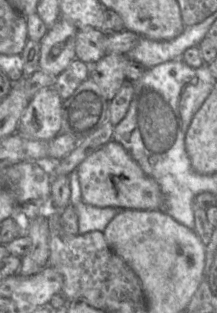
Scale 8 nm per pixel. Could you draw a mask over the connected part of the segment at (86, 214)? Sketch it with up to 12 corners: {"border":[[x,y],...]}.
{"border":[[77,170],[68,176],[78,233],[103,232],[122,210],[99,208],[82,199]]}

